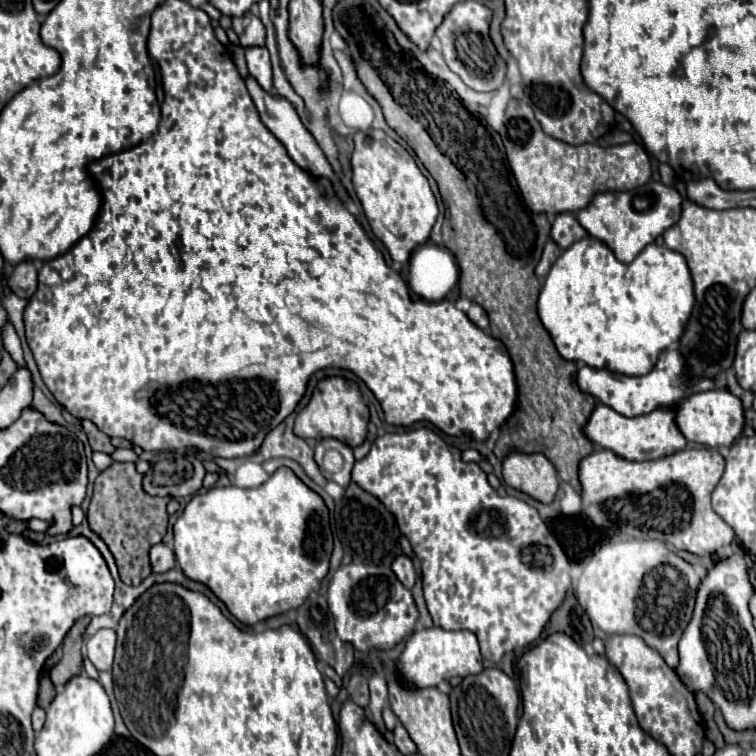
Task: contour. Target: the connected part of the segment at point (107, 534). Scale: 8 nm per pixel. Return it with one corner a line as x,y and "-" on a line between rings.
111,463
95,479
95,491
89,505
89,525
107,543
125,585
139,585
145,577
151,575
149,549
163,539
169,519
165,507
171,497
145,495
141,489
141,479
143,475
135,471
135,463

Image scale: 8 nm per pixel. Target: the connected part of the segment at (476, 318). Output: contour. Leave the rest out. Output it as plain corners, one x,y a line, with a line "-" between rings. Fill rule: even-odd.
473,303
471,309
467,311
467,317
469,317
469,319
471,319
479,329
483,329
483,331
489,329
489,319
487,319
487,313
485,313
485,309
483,309
481,305

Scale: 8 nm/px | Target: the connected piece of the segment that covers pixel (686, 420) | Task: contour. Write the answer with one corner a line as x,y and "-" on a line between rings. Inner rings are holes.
703,391
683,399
675,407
675,423
687,441
709,445
709,447
731,447
731,443
741,435
745,417
741,401
729,391

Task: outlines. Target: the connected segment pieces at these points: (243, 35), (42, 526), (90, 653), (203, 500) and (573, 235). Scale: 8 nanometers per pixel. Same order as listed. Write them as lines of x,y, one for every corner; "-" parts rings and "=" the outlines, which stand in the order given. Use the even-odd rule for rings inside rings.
251,15
251,23
247,27
243,27
241,17
233,17
233,29
239,35
239,43
243,47
265,43
265,27
257,15
=
31,519
28,521
28,528
33,530
33,531
37,531
37,532
42,532
45,534
45,538
43,541
42,541
42,545
48,545
46,544
47,543
52,543
52,537
48,535
48,533
46,532
48,530
50,526
50,523
48,522
45,522
45,521
42,521
42,520
39,520
39,519
=
101,629
87,639
87,657
97,671
111,671
115,651
115,631
=
279,467
263,485
253,489
229,485
211,487
203,495
193,495
179,515
173,533
173,551
183,573
193,581
205,583
245,625
255,625
267,617
287,613
303,605
309,593
321,587
321,579
329,571
329,557
333,551
329,509
325,501
289,467
=
559,213
555,215
555,221
551,225
551,239
557,243
561,249
571,247
575,241
587,237
587,231
579,225
573,213

